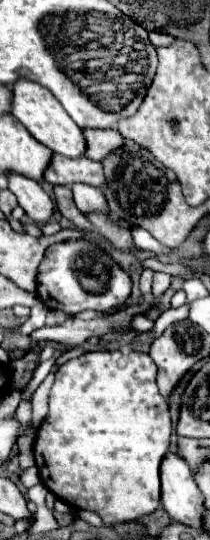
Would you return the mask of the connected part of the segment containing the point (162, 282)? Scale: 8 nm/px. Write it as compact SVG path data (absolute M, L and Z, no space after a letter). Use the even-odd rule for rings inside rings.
M156 272L156 274L154 274L154 284L152 284L152 294L154 294L156 298L158 298L158 296L162 296L162 294L168 290L170 280L172 280L172 276L170 276L170 274Z

